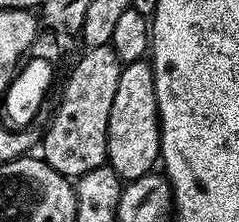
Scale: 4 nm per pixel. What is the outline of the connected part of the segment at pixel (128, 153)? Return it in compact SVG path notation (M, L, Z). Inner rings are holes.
M150 60L134 61L124 65L121 79L117 79L117 95L113 95L113 108L109 110L109 147L107 164L124 182L136 181L156 168L159 155L159 108L155 90L155 73Z

